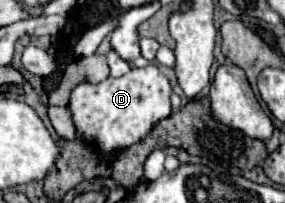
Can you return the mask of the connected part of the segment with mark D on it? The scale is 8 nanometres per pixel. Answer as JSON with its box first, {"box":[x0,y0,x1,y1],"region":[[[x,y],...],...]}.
{"box":[70,64,172,156],"region":[[[148,64],[144,68],[132,68],[130,74],[124,74],[122,78],[106,78],[100,84],[78,84],[70,98],[70,110],[84,140],[94,150],[116,156],[126,146],[140,142],[158,120],[170,116],[170,96],[172,86],[168,78],[158,66]]]}

